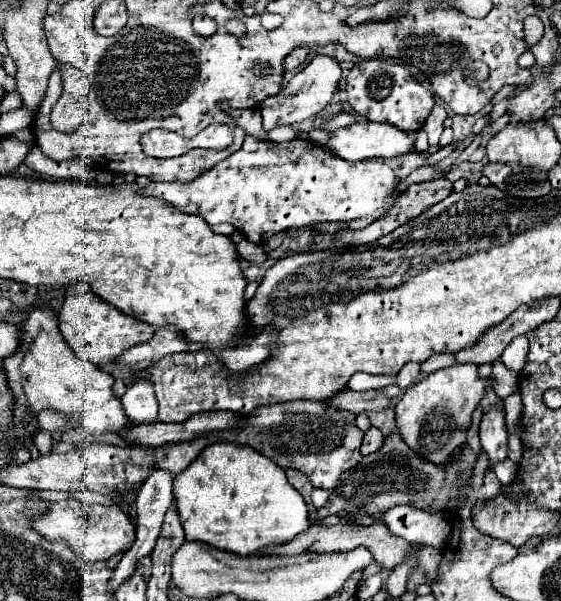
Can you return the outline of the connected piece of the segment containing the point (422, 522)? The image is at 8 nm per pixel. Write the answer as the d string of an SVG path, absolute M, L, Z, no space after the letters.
M395 506L383 512L381 522L387 522L391 534L407 542L425 542L425 546L443 548L451 536L451 524L445 512L429 514L413 506Z

